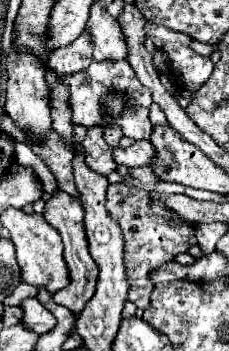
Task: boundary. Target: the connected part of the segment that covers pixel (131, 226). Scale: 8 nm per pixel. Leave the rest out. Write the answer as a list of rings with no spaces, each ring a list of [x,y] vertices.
[[[111,184],[107,190],[107,210],[113,218],[119,220],[125,238],[125,266],[131,284],[131,302],[137,308],[147,308],[151,302],[151,292],[155,284],[151,282],[151,272],[155,268],[175,260],[177,254],[187,252],[191,246],[197,244],[195,240],[195,226],[185,222],[175,210],[167,210],[171,220],[159,216],[151,210],[151,198],[147,192],[139,188],[131,188],[125,184]]]

